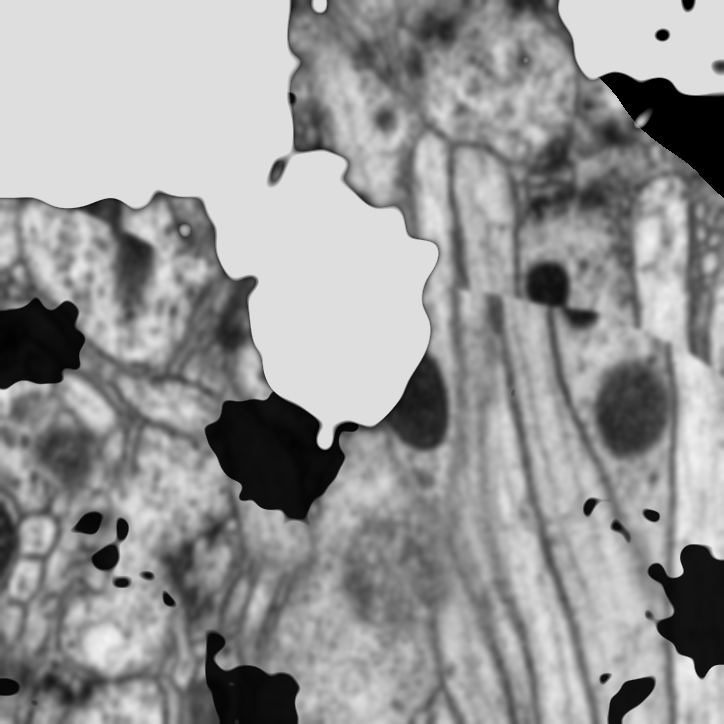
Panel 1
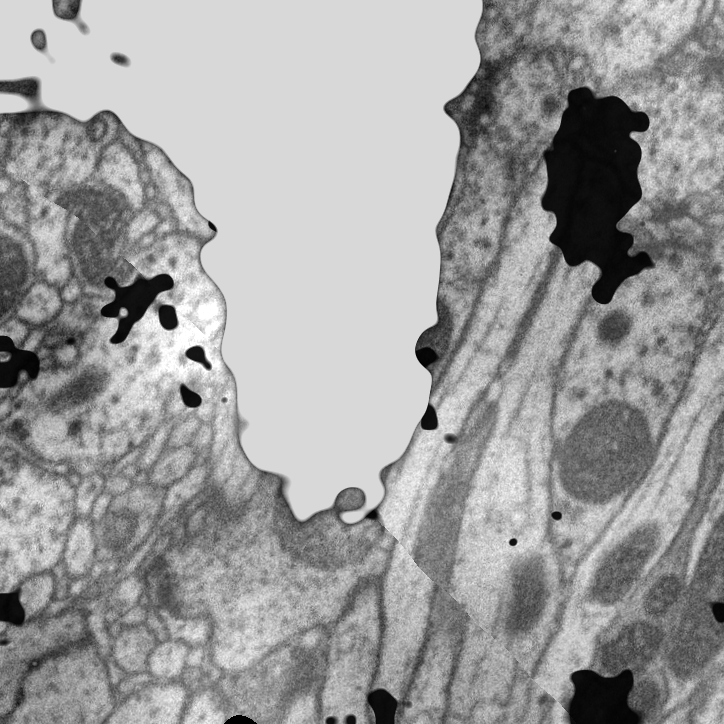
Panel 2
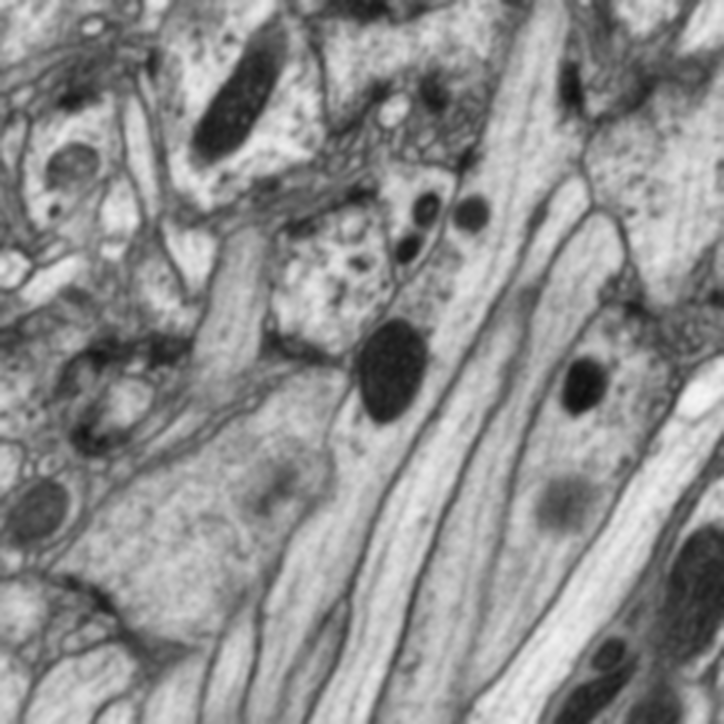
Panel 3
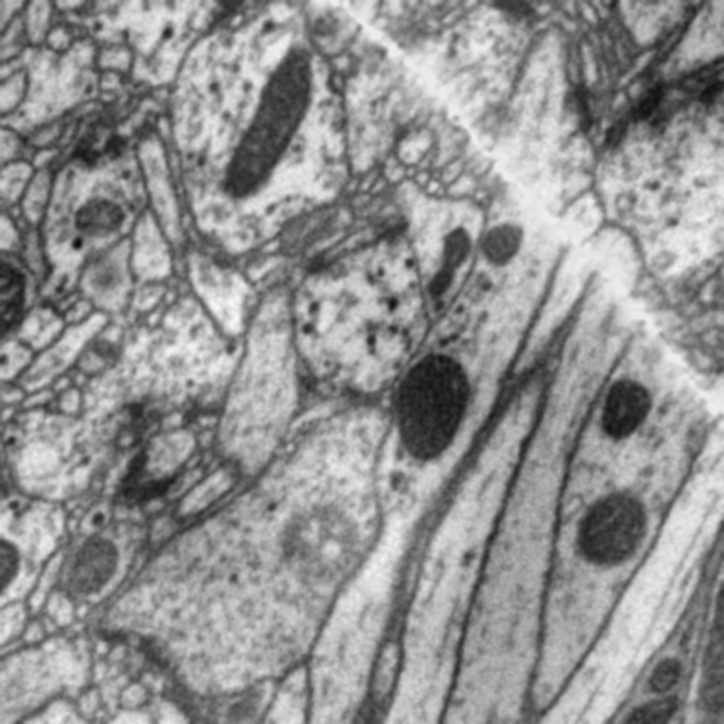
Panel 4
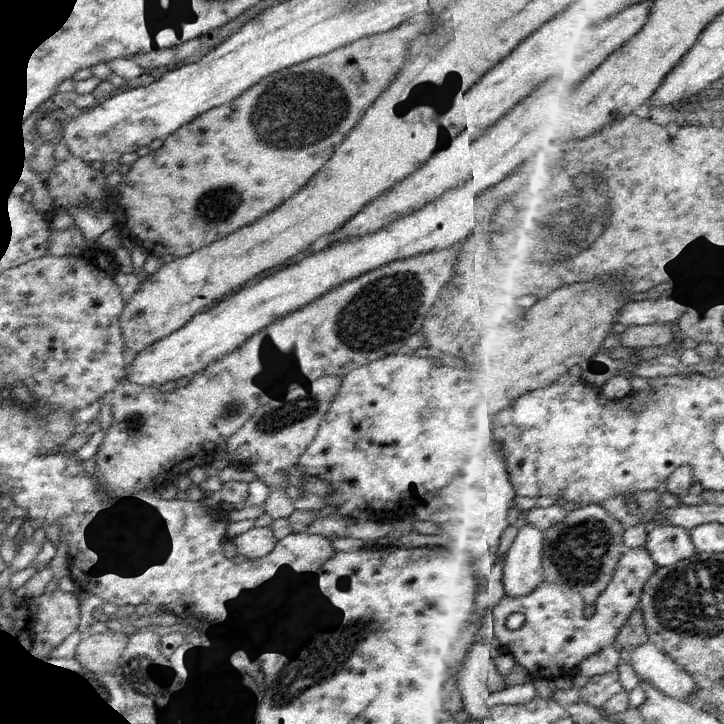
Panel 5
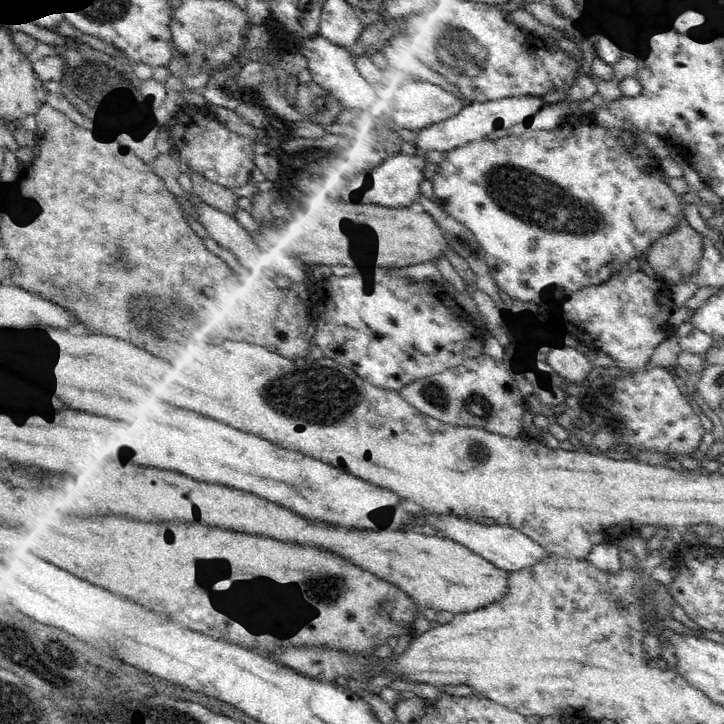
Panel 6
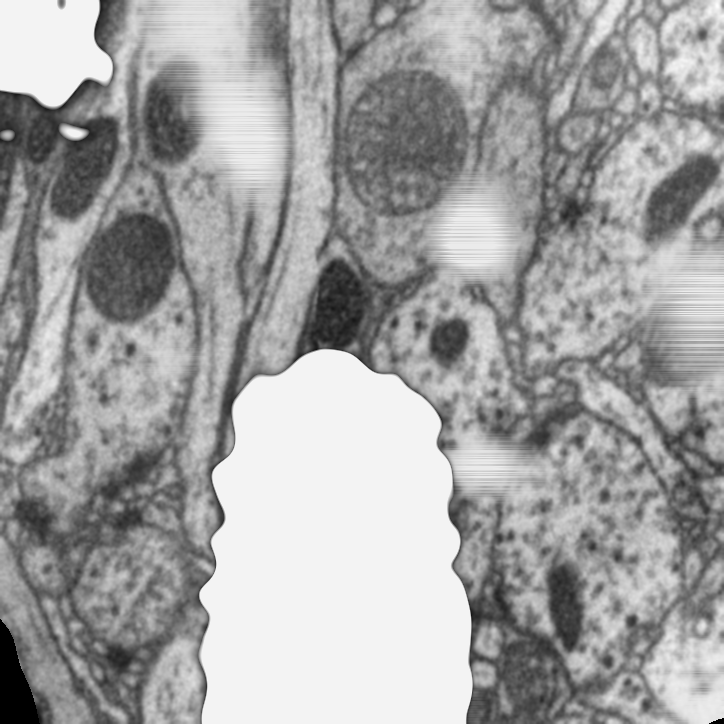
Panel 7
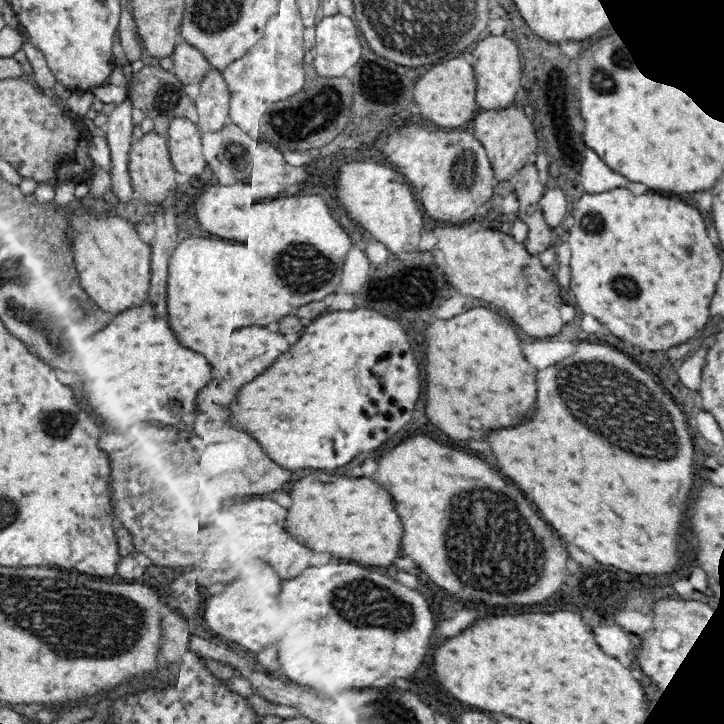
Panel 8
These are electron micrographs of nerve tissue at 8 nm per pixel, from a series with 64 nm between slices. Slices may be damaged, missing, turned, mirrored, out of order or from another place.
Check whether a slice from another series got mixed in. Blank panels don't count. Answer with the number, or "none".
8

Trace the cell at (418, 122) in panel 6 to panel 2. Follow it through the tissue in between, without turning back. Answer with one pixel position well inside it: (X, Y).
(118, 170)

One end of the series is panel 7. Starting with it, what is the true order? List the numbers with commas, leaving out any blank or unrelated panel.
7, 2, 5, 1, 4, 3, 6

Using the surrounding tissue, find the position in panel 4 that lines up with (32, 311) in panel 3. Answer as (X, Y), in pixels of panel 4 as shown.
(66, 369)

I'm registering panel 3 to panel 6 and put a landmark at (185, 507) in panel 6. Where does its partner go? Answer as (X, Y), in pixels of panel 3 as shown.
(481, 511)

